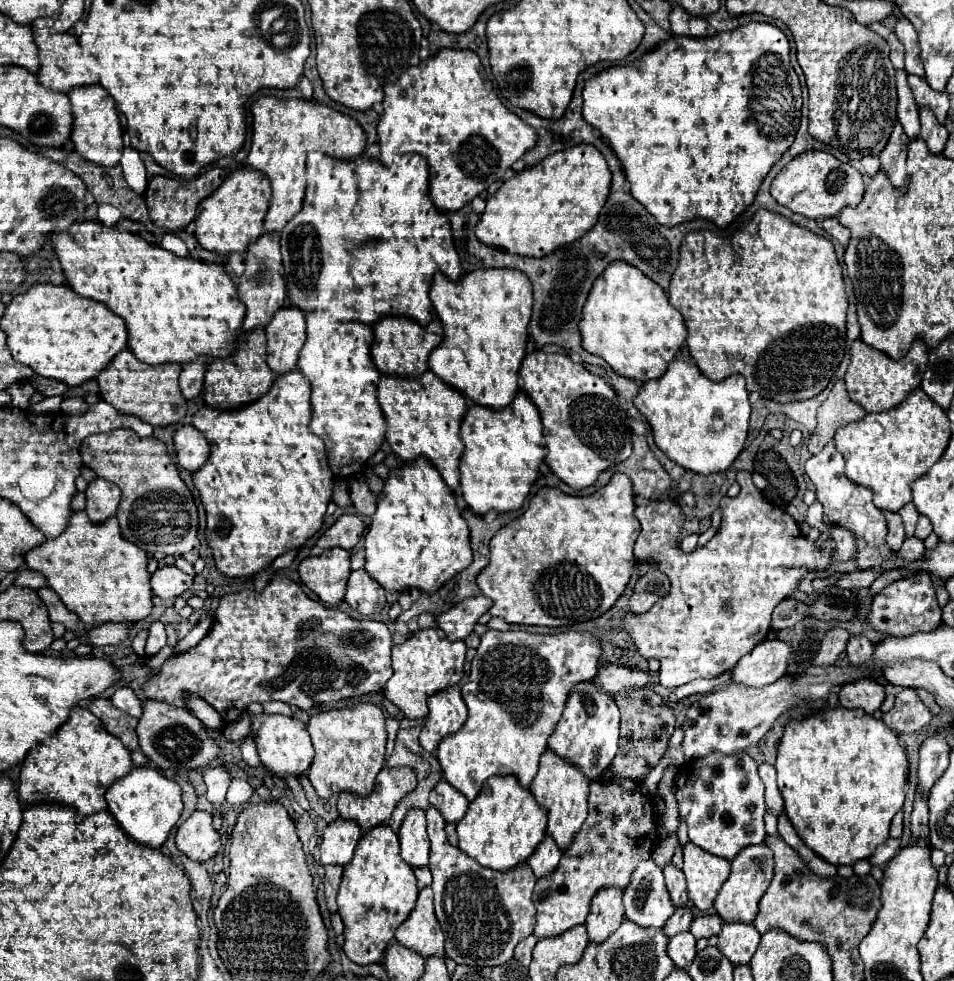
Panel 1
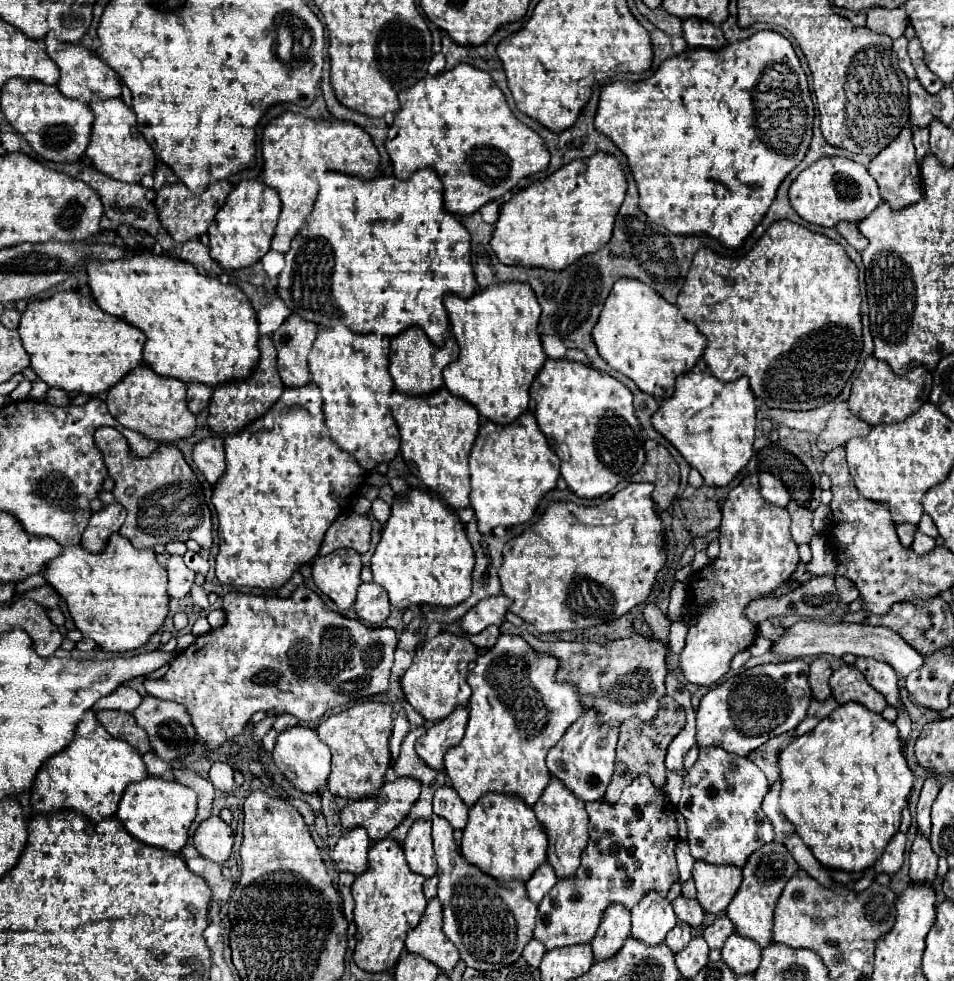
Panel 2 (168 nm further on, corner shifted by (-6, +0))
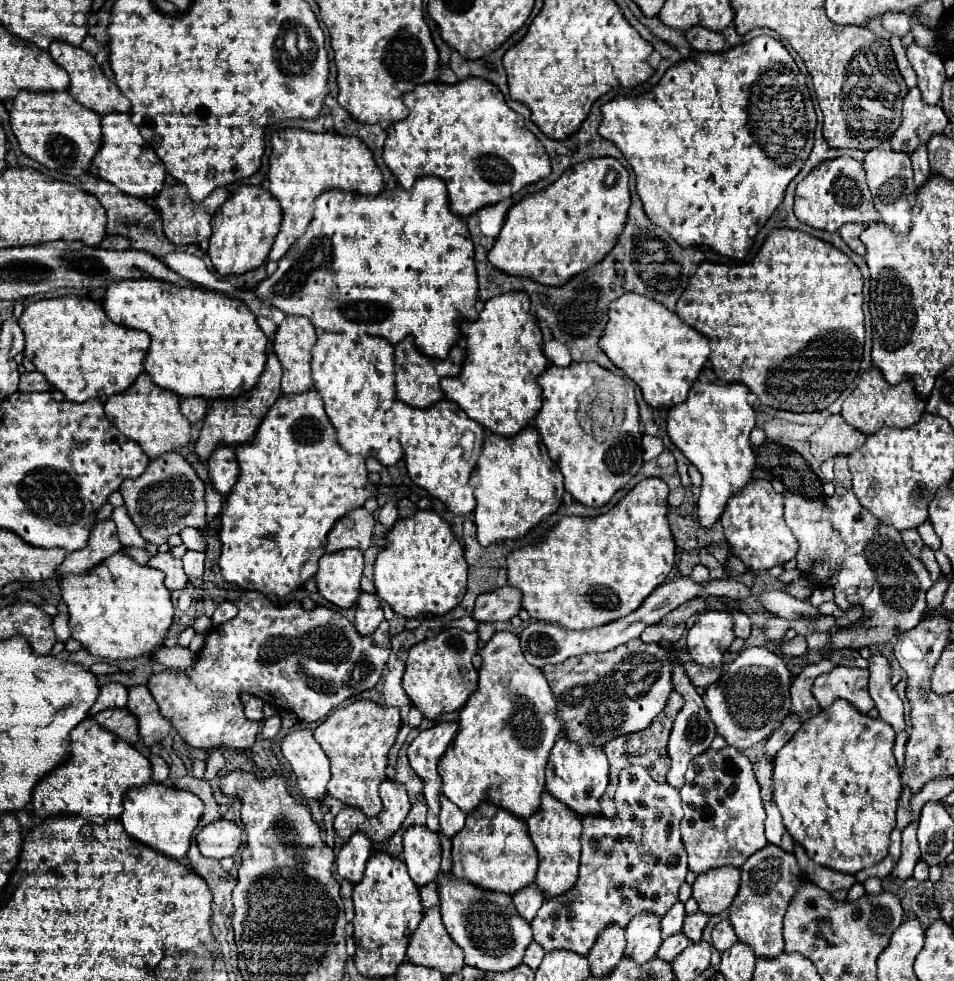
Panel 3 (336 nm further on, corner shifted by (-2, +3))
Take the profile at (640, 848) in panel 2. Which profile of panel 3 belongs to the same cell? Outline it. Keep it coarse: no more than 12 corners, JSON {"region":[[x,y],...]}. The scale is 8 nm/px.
{"region":[[619,775],[583,819],[577,883],[531,921],[545,953],[665,913],[687,875],[679,791]]}

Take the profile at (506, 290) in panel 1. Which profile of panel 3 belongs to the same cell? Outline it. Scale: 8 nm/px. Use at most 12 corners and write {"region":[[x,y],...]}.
{"region":[[527,293],[461,325],[467,355],[441,389],[489,433],[541,409],[549,367]]}

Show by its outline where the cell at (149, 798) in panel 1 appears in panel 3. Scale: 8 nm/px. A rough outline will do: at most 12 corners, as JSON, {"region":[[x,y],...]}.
{"region":[[129,789],[125,831],[175,861],[203,815],[197,795]]}

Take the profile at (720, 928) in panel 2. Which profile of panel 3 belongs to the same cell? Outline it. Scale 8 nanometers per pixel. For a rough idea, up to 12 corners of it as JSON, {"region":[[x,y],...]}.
{"region":[[727,919],[715,925],[713,947],[723,953],[739,941]]}

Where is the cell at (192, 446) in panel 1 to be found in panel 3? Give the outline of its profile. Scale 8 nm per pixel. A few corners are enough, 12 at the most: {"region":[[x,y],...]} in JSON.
{"region":[[219,447],[209,461],[211,485],[229,493],[239,477],[231,447]]}

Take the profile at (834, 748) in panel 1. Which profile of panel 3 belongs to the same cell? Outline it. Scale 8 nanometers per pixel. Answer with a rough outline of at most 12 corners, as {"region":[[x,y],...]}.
{"region":[[839,699],[773,761],[773,801],[817,865],[889,851],[895,731]]}

